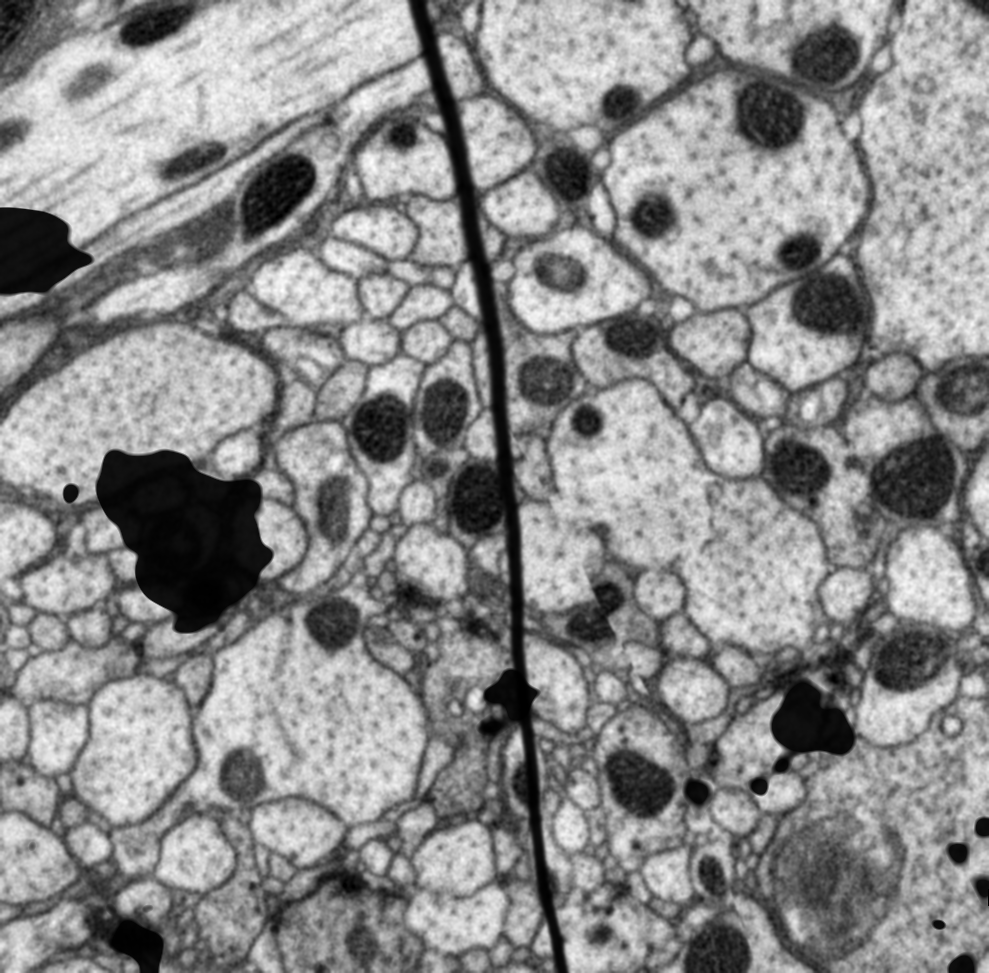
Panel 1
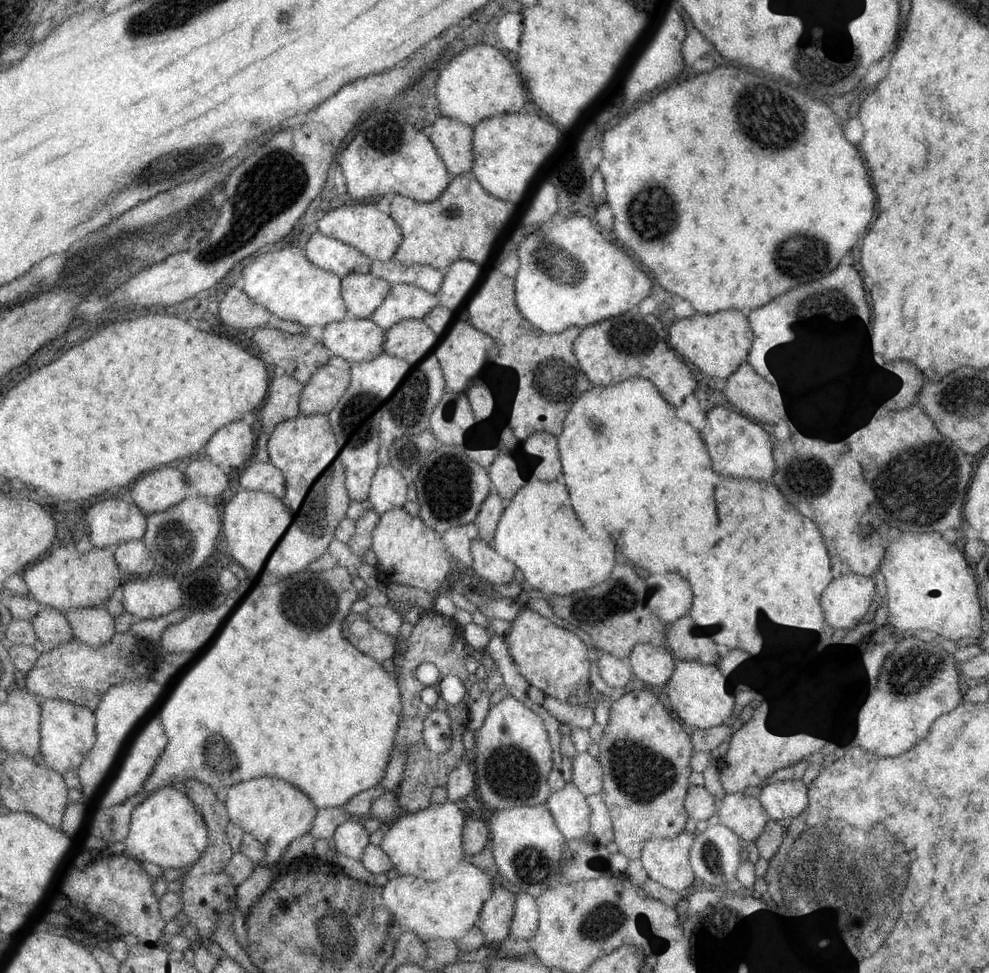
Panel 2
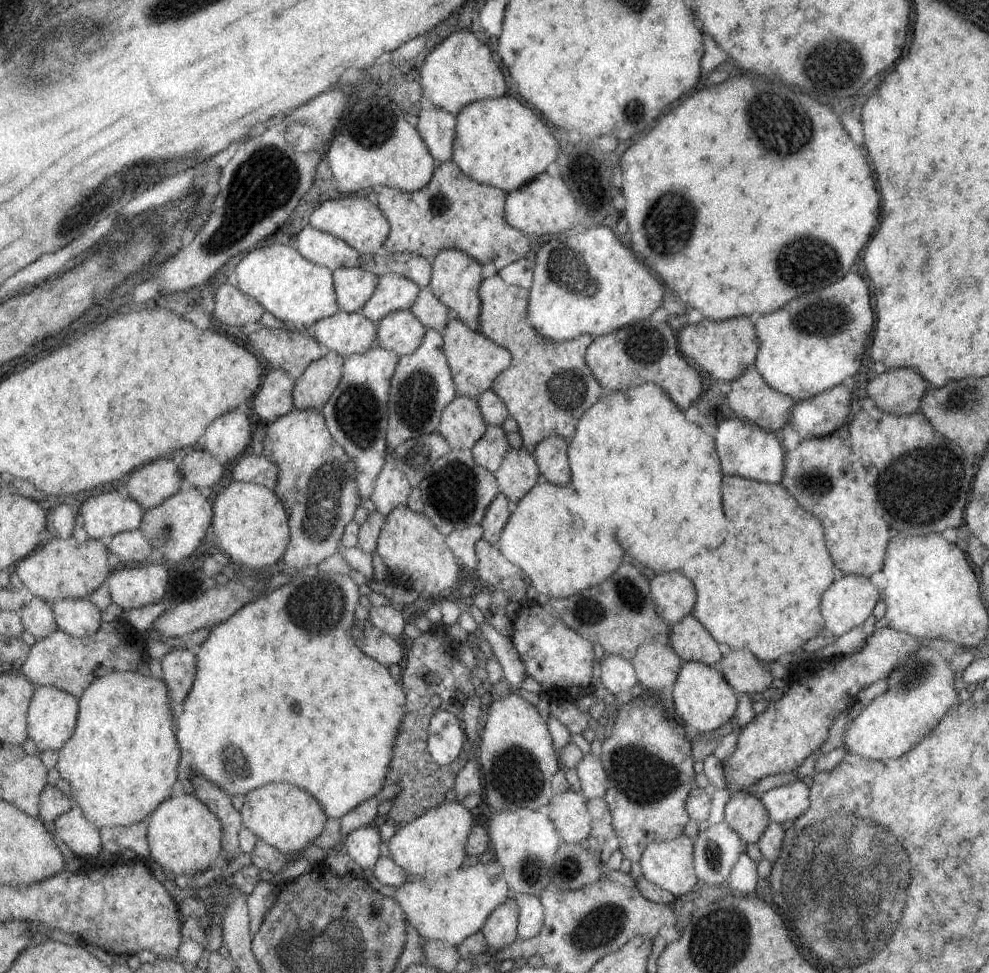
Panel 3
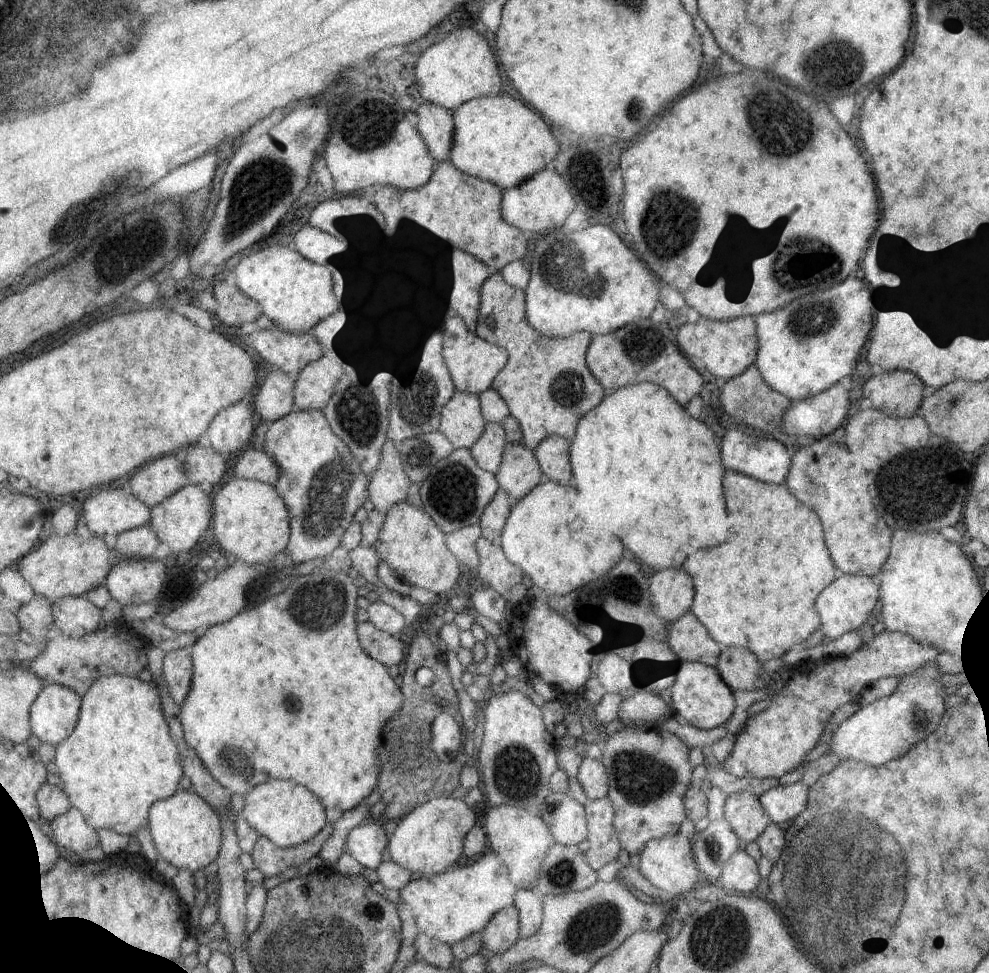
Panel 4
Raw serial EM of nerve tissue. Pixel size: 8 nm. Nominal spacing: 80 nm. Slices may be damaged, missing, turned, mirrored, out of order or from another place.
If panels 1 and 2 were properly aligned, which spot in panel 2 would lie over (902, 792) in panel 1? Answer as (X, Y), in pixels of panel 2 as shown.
(909, 799)

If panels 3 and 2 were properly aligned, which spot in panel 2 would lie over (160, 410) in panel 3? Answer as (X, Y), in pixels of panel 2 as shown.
(166, 414)

